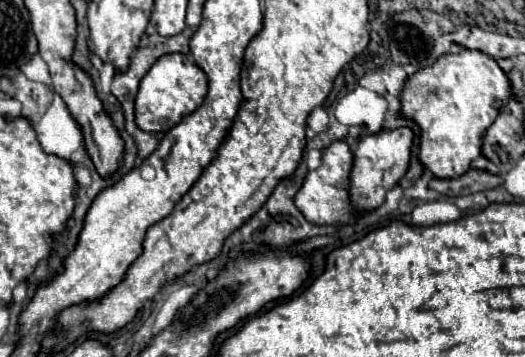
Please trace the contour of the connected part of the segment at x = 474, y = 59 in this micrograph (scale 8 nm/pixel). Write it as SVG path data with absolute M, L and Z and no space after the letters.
M463 49L459 55L441 55L431 67L419 69L411 75L403 89L403 115L417 121L421 127L421 145L419 159L421 163L435 175L443 179L455 179L469 171L471 163L481 157L481 141L485 137L485 129L495 121L499 109L509 101L509 75L497 65L497 61L481 51Z

